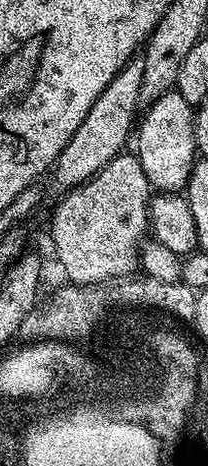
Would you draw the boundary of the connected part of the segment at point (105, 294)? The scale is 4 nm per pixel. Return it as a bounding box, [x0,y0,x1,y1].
[17,276,191,343]

